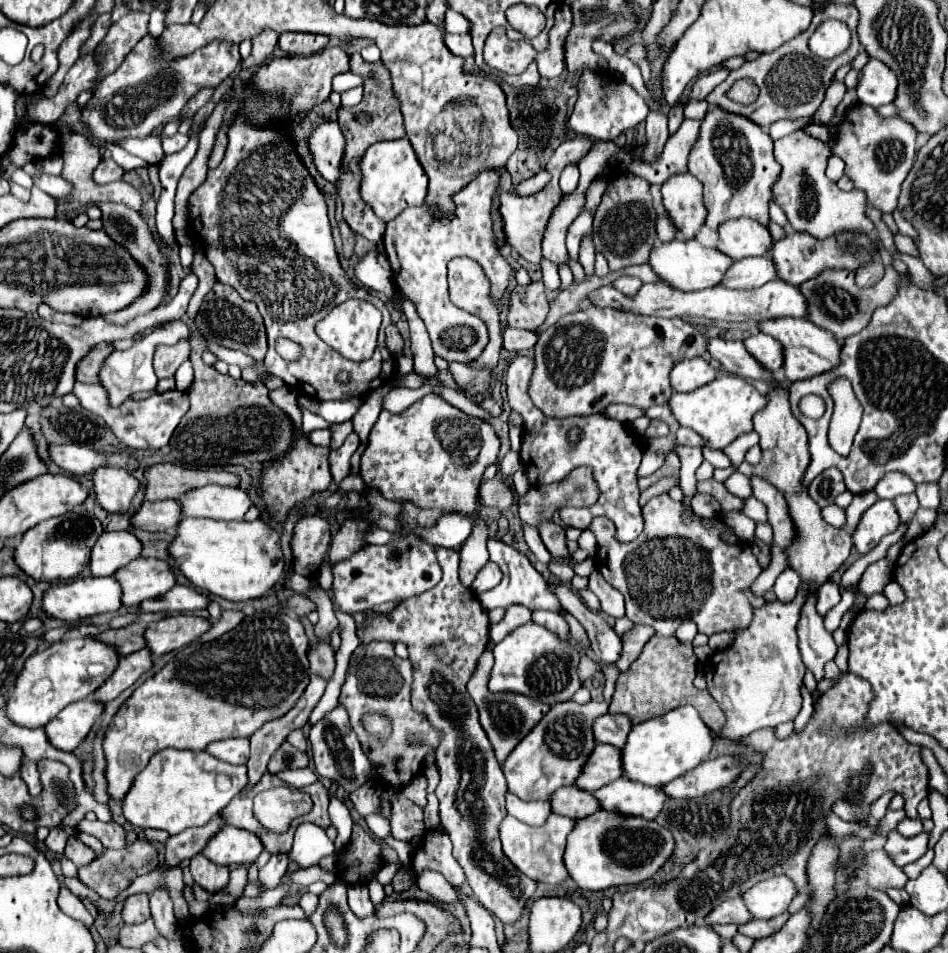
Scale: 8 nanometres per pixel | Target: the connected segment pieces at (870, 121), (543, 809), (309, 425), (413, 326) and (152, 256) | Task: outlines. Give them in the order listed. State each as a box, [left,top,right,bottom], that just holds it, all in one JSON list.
[[804,104,916,212],[506,792,552,826],[299,407,330,432],[392,290,440,378],[96,202,170,326]]

